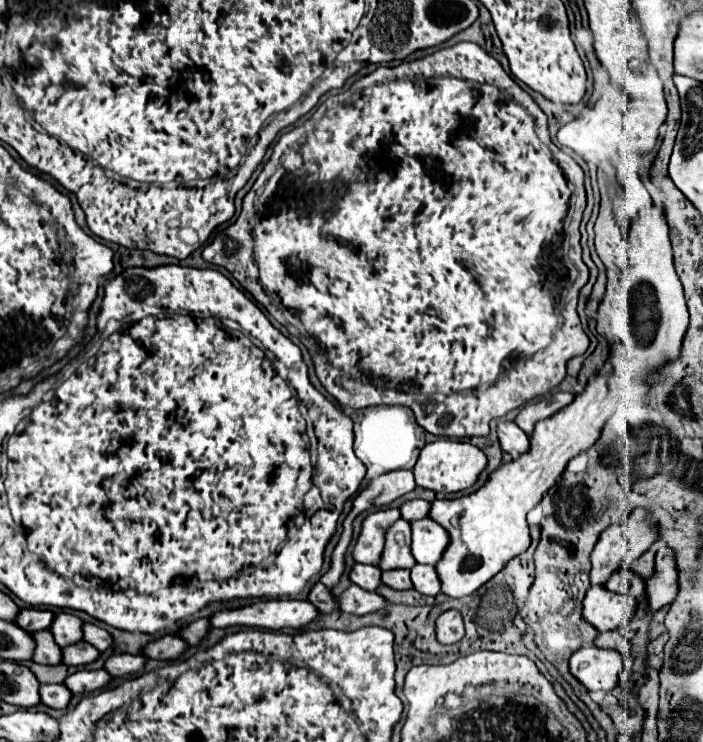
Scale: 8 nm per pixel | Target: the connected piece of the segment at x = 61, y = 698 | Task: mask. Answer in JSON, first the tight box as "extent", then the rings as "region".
{"extent":[40,685,72,709],"region":[[[40,685],[40,699],[50,709],[66,709],[72,693],[64,685]]]}

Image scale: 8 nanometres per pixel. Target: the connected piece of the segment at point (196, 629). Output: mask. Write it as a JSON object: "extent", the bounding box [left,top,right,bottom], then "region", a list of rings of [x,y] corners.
{"extent":[178,619,210,645],"region":[[[198,619],[198,621],[192,621],[190,625],[182,627],[178,635],[180,635],[188,645],[198,645],[198,643],[206,637],[208,629],[210,629],[210,621],[208,621],[208,619]]]}

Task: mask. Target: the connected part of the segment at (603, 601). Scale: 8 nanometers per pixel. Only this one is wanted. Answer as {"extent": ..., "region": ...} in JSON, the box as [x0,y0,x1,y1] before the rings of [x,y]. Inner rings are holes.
{"extent":[582,587,636,633],"region":[[[590,587],[582,601],[582,617],[598,629],[598,633],[618,629],[626,623],[636,611],[636,601],[620,597],[618,593],[608,591],[606,587]]]}

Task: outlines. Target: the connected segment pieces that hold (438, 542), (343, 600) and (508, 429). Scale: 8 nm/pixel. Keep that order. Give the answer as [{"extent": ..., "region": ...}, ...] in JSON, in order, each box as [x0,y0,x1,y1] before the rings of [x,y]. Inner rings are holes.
[{"extent":[410,517,450,565],"region":[[[428,517],[412,521],[410,527],[412,527],[412,557],[416,559],[416,563],[436,565],[436,561],[440,561],[444,549],[448,547],[450,541],[448,533]]]},{"extent":[338,585,388,615],"region":[[[350,585],[340,597],[338,597],[338,603],[340,603],[340,609],[344,613],[352,613],[352,615],[366,615],[366,613],[372,613],[372,611],[378,611],[382,607],[386,607],[388,603],[376,595],[374,591],[366,591],[366,589],[360,589],[358,585]]]},{"extent":[496,421,530,455],"region":[[[502,421],[502,423],[498,423],[496,431],[498,431],[498,441],[500,441],[502,451],[506,451],[506,453],[518,453],[518,455],[528,451],[530,439],[528,439],[528,435],[516,423]]]}]

